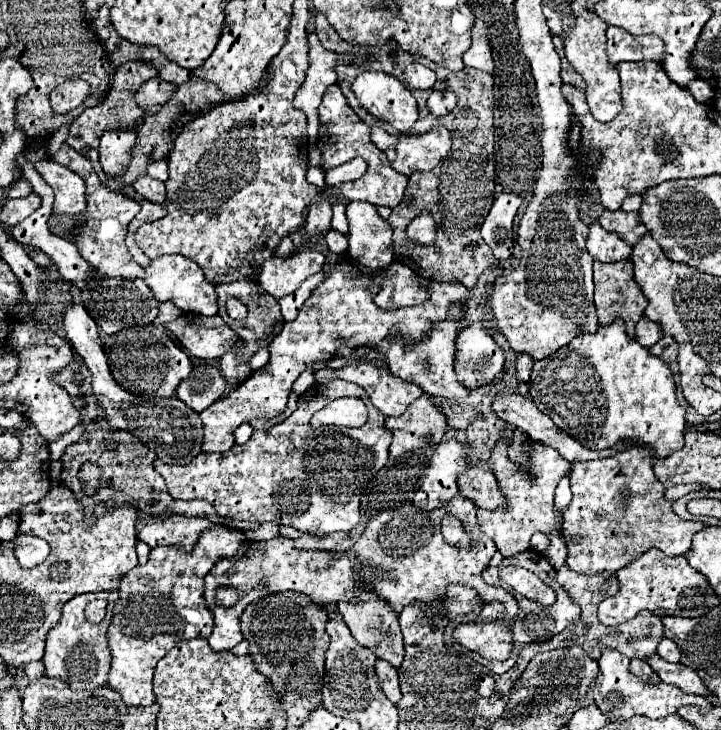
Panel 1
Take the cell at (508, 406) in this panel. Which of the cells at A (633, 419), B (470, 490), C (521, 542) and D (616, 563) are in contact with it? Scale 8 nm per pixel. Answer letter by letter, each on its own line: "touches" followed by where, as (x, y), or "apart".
A: touches (570, 435)
B: apart
C: touches (553, 449)
D: touches (601, 457)

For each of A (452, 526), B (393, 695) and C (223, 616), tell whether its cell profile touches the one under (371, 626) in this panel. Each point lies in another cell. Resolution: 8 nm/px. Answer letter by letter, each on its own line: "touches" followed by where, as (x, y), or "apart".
A: apart
B: touches (388, 662)
C: touches (374, 592)

